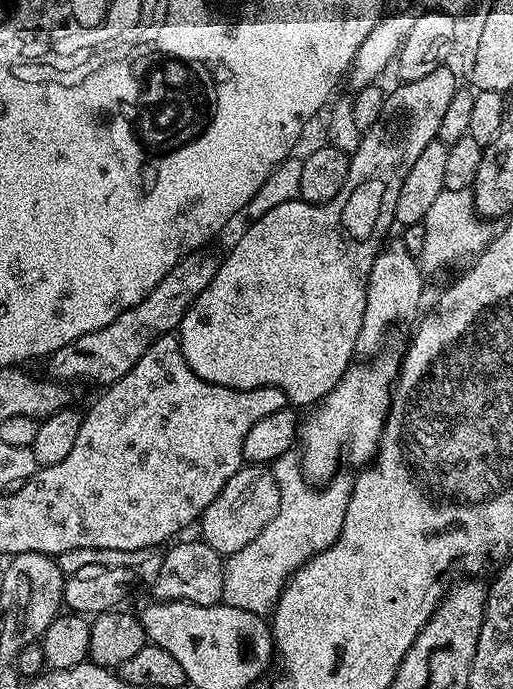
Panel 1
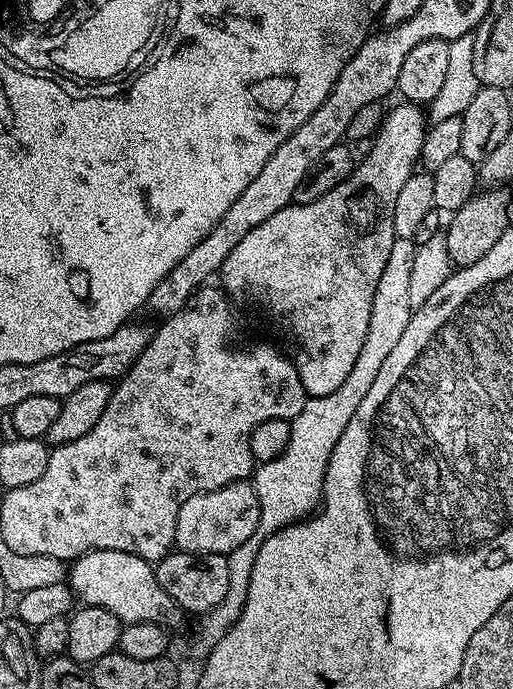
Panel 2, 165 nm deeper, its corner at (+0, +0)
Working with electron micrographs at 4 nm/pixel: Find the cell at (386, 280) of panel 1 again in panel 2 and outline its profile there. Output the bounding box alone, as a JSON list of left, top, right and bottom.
[192,239,417,658]

